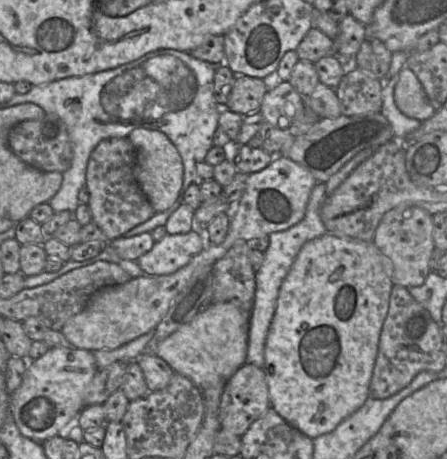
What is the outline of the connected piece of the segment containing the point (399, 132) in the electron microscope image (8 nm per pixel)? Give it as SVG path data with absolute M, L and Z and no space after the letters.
M398 76L390 79L387 85L382 87L381 113L389 121L395 139L403 141L409 134L418 129L421 121L405 116L394 102L394 87L397 84Z

